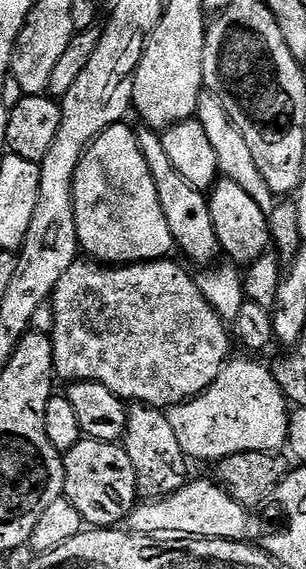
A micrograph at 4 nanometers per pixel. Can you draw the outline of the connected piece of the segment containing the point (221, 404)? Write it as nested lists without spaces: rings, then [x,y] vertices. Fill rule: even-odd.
[[[229,359],[228,365],[220,377],[211,387],[196,397],[195,400],[186,400],[167,411],[170,426],[174,426],[174,434],[182,445],[185,457],[193,456],[196,460],[212,460],[219,462],[234,454],[247,452],[279,453],[288,442],[288,421],[290,419],[290,404],[284,391],[278,386],[271,371],[268,372],[260,364],[252,360]]]

